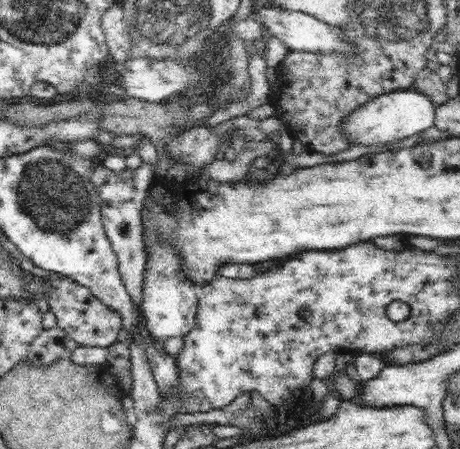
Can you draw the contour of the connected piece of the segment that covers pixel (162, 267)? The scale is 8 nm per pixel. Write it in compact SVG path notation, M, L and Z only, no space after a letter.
M161 246L153 251L149 264L145 265L148 274L144 276L142 299L142 310L148 330L164 342L171 336L184 336L195 323L197 313L197 294L192 284L187 284L179 276L180 263L176 255L168 249L168 246Z

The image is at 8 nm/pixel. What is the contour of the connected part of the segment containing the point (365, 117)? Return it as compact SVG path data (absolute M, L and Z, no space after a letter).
M414 90L390 91L390 94L377 94L373 99L355 106L340 122L338 131L346 141L347 147L362 146L362 148L373 148L378 152L384 146L400 144L411 136L418 135L435 122L435 104L423 94Z

